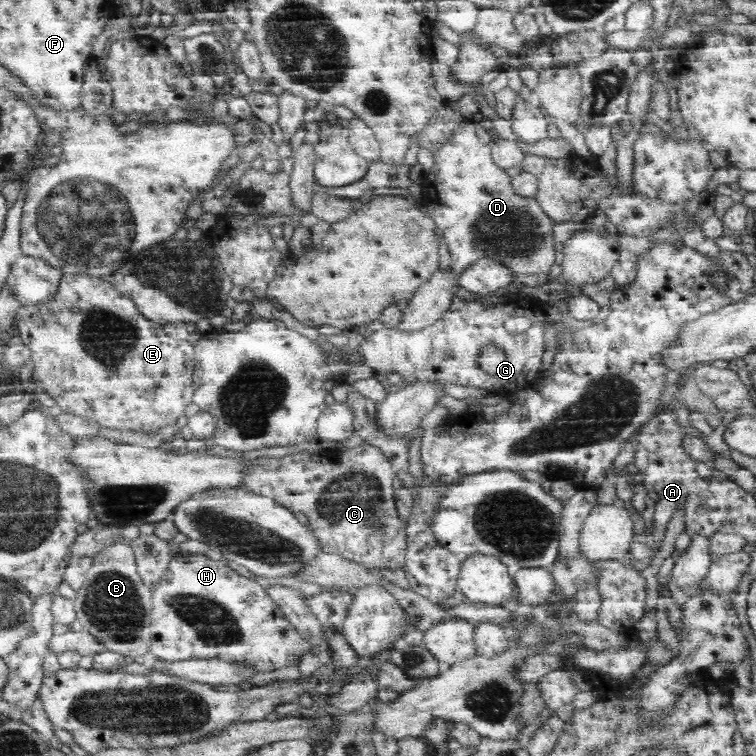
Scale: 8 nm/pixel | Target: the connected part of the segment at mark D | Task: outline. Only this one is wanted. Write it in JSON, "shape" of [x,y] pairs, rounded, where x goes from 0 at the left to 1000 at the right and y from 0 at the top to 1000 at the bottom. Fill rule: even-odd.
{"shape":[[[624,160],[608,165],[603,177],[585,196],[573,204],[565,214],[561,214],[554,226],[558,249],[561,250],[556,269],[566,280],[567,287],[578,300],[587,323],[587,335],[597,341],[598,354],[595,360],[577,357],[571,368],[561,376],[556,376],[553,385],[540,399],[540,406],[533,410],[529,429],[524,433],[529,437],[548,439],[558,437],[563,431],[574,429],[589,413],[593,413],[601,392],[610,388],[607,378],[608,364],[627,348],[638,343],[648,343],[656,348],[664,348],[667,353],[677,358],[677,362],[731,362],[734,348],[739,348],[739,336],[735,333],[735,315],[730,292],[724,282],[714,274],[714,269],[706,261],[690,261],[680,254],[677,234],[656,218],[651,209],[651,192],[653,189],[649,171],[643,163]]]}

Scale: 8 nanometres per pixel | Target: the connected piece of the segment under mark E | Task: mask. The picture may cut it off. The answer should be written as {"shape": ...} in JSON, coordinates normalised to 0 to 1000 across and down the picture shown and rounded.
{"shape":[[[83,361],[79,374],[79,384],[74,393],[58,402],[58,405],[40,405],[33,407],[28,405],[22,411],[21,434],[25,437],[24,444],[26,450],[40,459],[41,474],[38,481],[41,483],[41,503],[53,511],[58,519],[67,524],[70,537],[75,544],[95,546],[101,550],[112,550],[131,558],[140,566],[152,566],[156,569],[172,569],[183,571],[193,571],[201,574],[212,566],[222,562],[230,562],[237,558],[237,554],[246,537],[254,534],[254,521],[258,517],[255,508],[255,497],[258,491],[258,460],[255,448],[231,450],[229,446],[222,444],[216,435],[216,430],[202,423],[196,423],[188,418],[183,411],[180,401],[172,393],[159,388],[153,384],[144,370],[132,370],[130,366],[123,365],[106,365],[95,361]]]}

